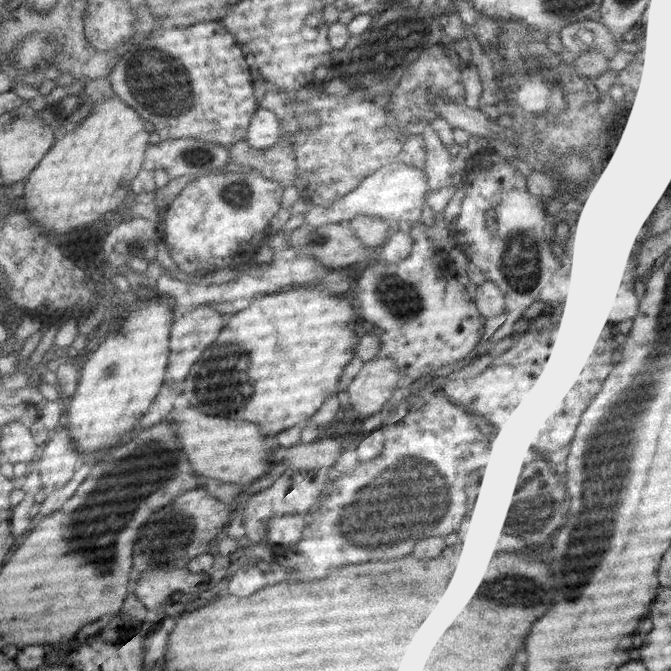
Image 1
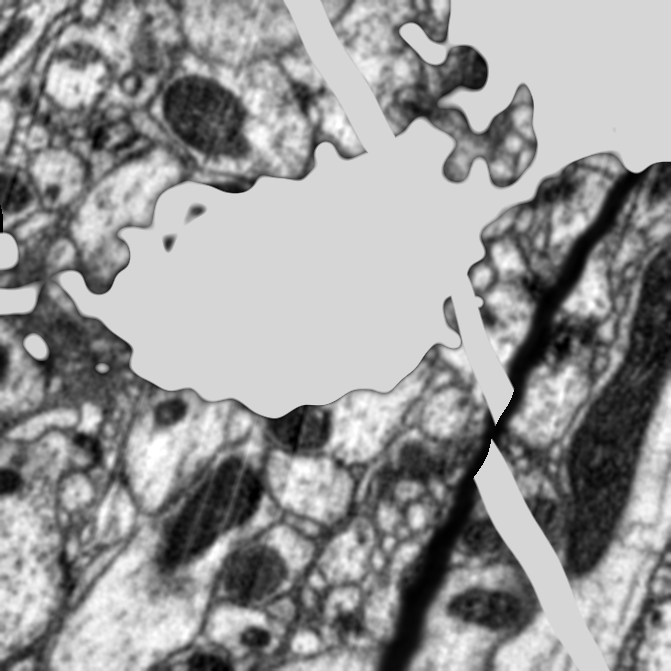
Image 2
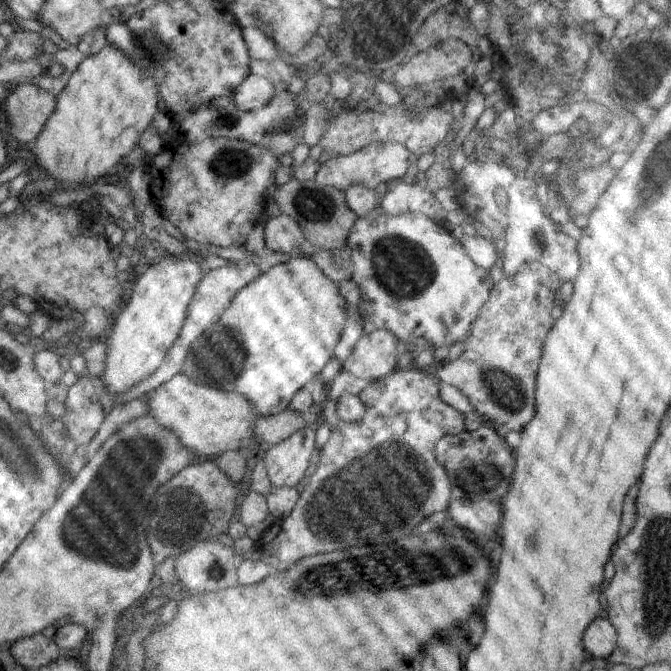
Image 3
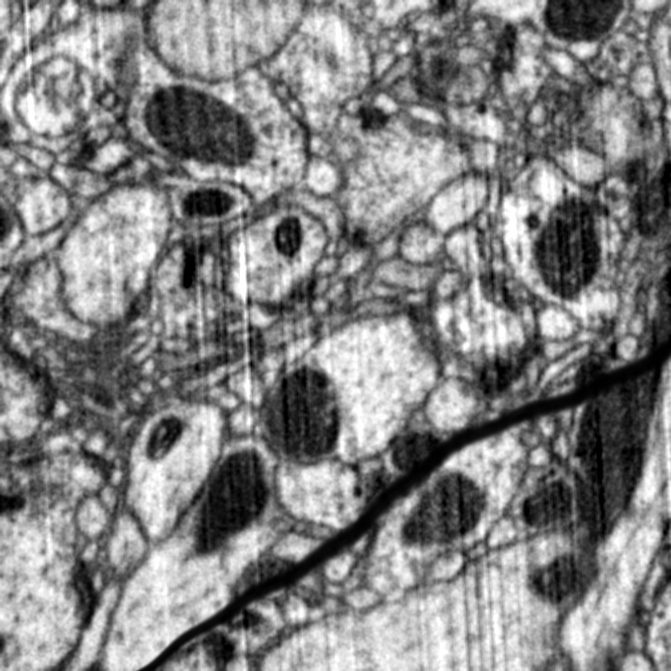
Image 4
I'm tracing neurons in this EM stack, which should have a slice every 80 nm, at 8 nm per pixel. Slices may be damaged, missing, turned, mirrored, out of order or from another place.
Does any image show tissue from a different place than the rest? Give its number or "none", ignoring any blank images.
none

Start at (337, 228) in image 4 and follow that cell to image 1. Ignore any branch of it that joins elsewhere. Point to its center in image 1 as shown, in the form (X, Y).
(278, 163)

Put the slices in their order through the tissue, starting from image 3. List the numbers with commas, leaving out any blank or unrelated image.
3, 1, 2, 4

